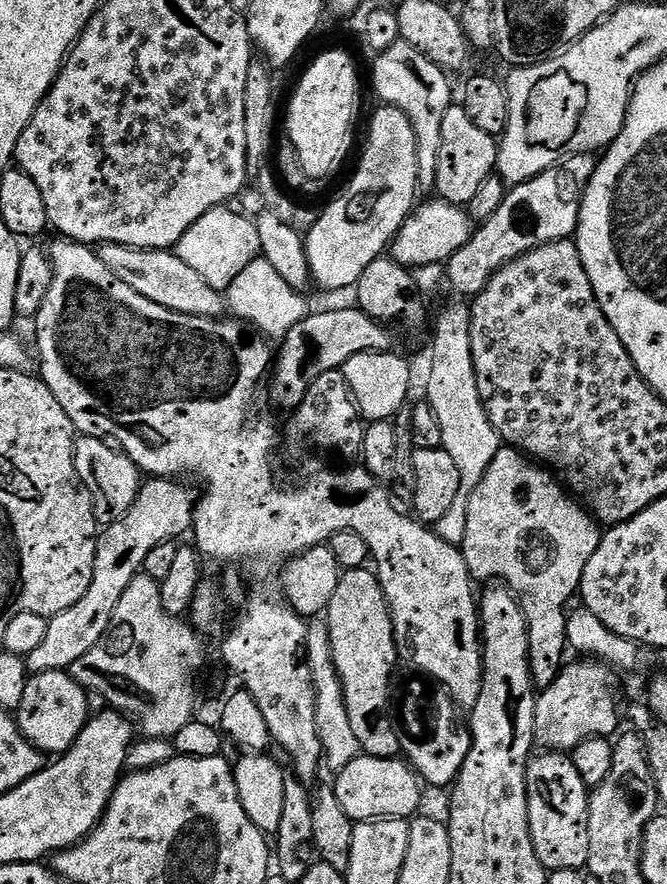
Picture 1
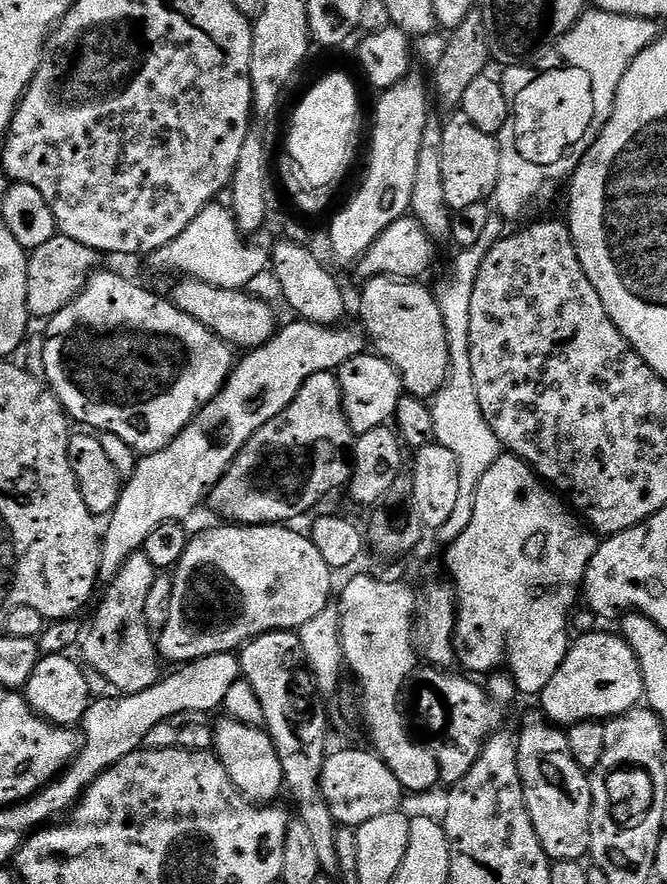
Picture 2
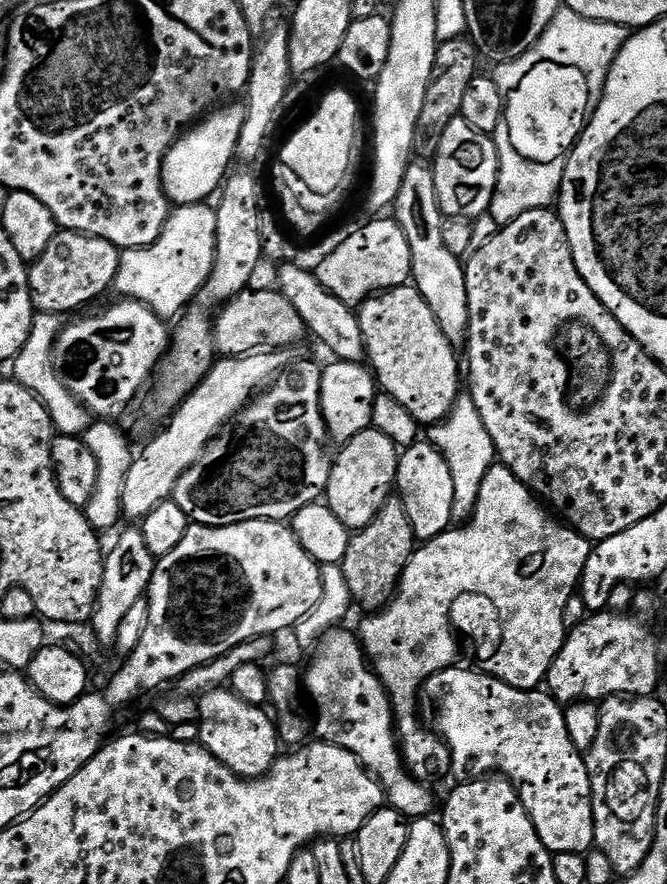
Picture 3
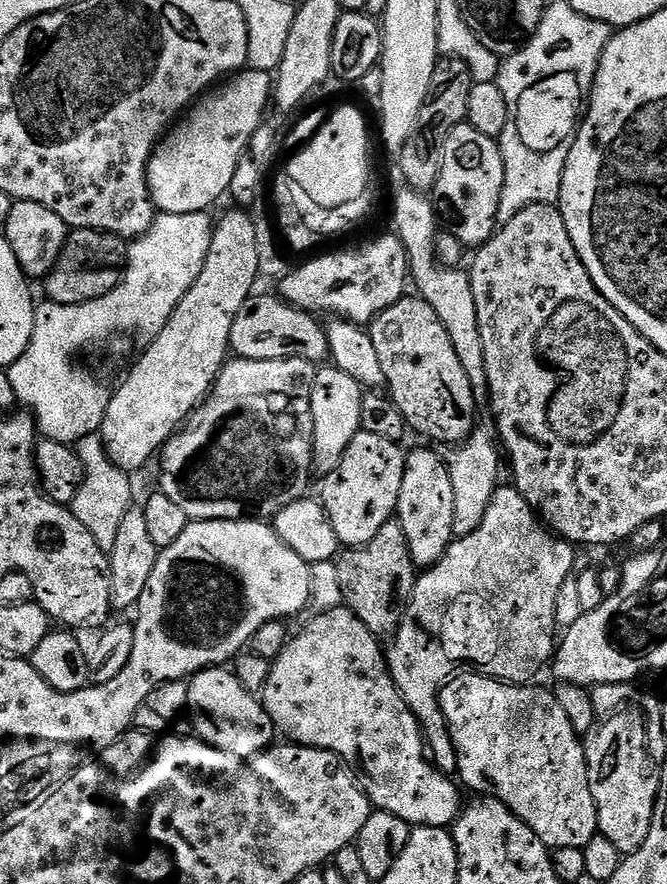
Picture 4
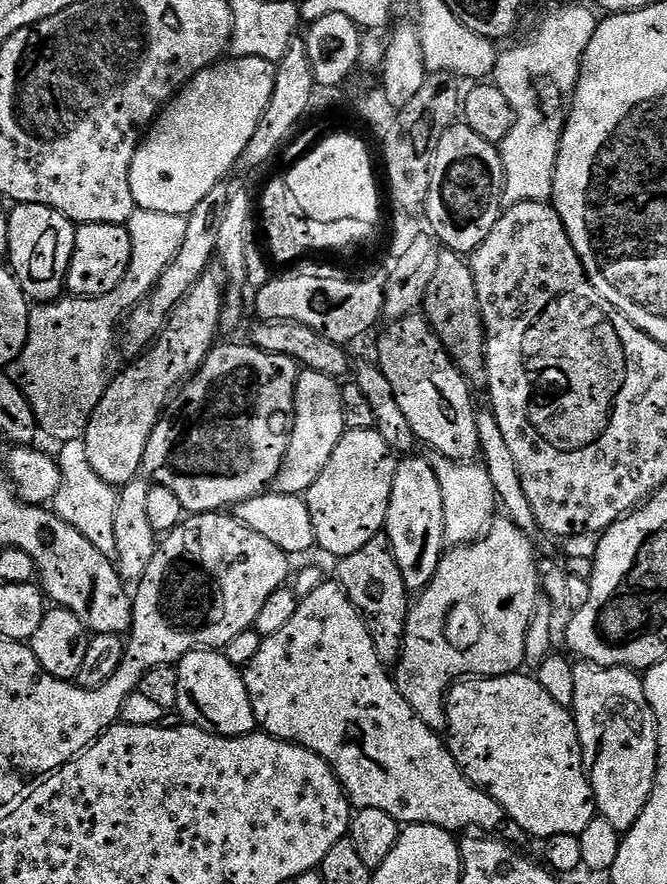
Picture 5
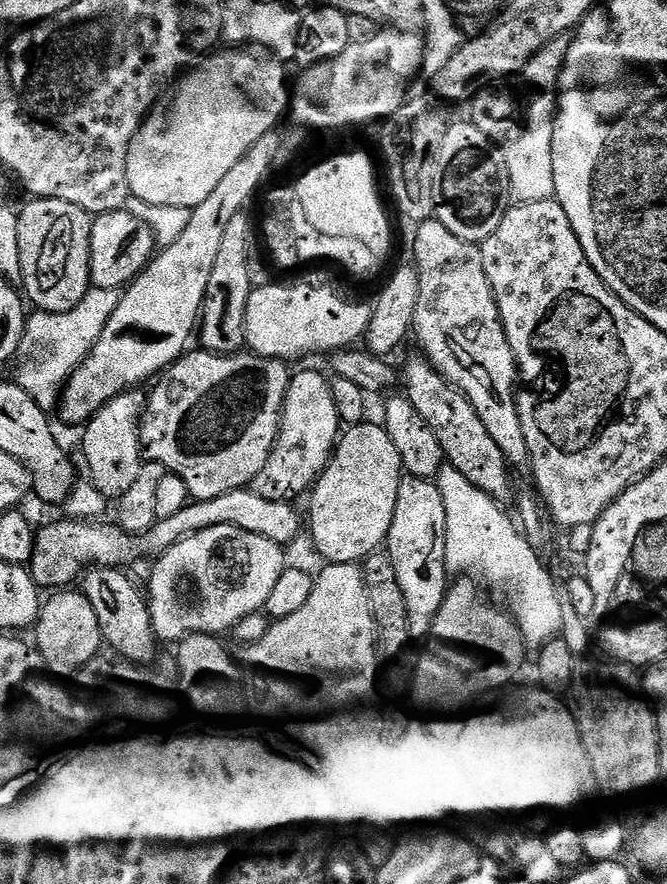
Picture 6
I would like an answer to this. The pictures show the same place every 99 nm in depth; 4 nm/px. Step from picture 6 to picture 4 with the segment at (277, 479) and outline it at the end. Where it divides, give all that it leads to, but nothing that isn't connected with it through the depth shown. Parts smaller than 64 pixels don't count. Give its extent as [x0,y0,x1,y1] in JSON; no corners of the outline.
[310,366,363,473]

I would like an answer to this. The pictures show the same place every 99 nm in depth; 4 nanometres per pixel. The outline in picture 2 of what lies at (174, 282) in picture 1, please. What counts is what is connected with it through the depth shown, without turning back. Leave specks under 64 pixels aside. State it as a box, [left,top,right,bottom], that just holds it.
[170,278,278,349]

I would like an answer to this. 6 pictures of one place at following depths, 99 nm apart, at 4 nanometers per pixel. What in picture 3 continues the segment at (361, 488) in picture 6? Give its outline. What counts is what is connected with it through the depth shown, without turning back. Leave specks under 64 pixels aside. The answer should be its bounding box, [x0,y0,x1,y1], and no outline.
[326,426,400,530]

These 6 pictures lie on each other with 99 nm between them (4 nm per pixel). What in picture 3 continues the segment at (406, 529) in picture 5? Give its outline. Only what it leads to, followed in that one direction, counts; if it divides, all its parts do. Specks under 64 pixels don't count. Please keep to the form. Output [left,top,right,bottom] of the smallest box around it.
[395,442,454,541]

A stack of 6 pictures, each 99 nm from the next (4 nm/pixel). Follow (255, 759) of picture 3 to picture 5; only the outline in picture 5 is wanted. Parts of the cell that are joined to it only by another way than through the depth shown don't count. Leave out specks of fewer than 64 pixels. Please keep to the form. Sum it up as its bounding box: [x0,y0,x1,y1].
[176,648,258,736]

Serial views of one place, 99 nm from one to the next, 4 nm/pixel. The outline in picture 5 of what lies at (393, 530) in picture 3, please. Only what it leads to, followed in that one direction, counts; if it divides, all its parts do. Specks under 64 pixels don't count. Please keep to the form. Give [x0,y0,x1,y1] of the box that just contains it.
[335,535,410,665]

